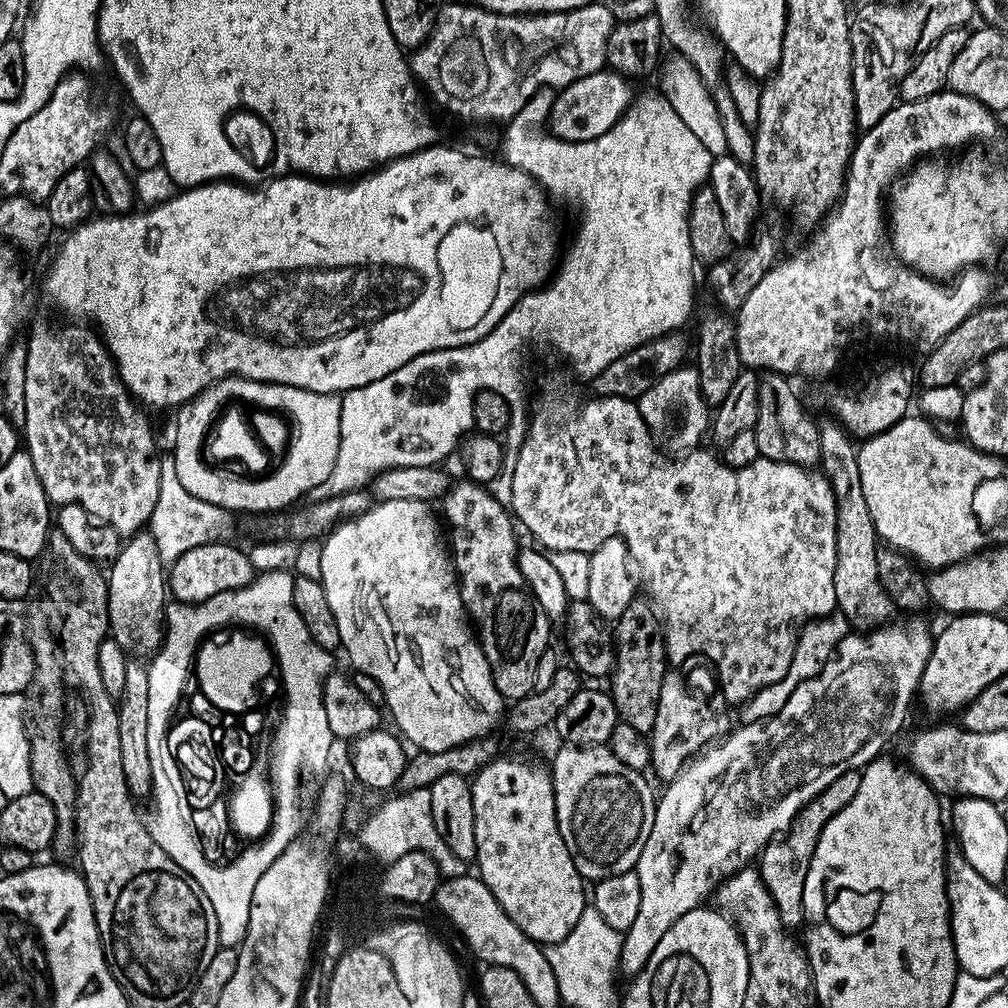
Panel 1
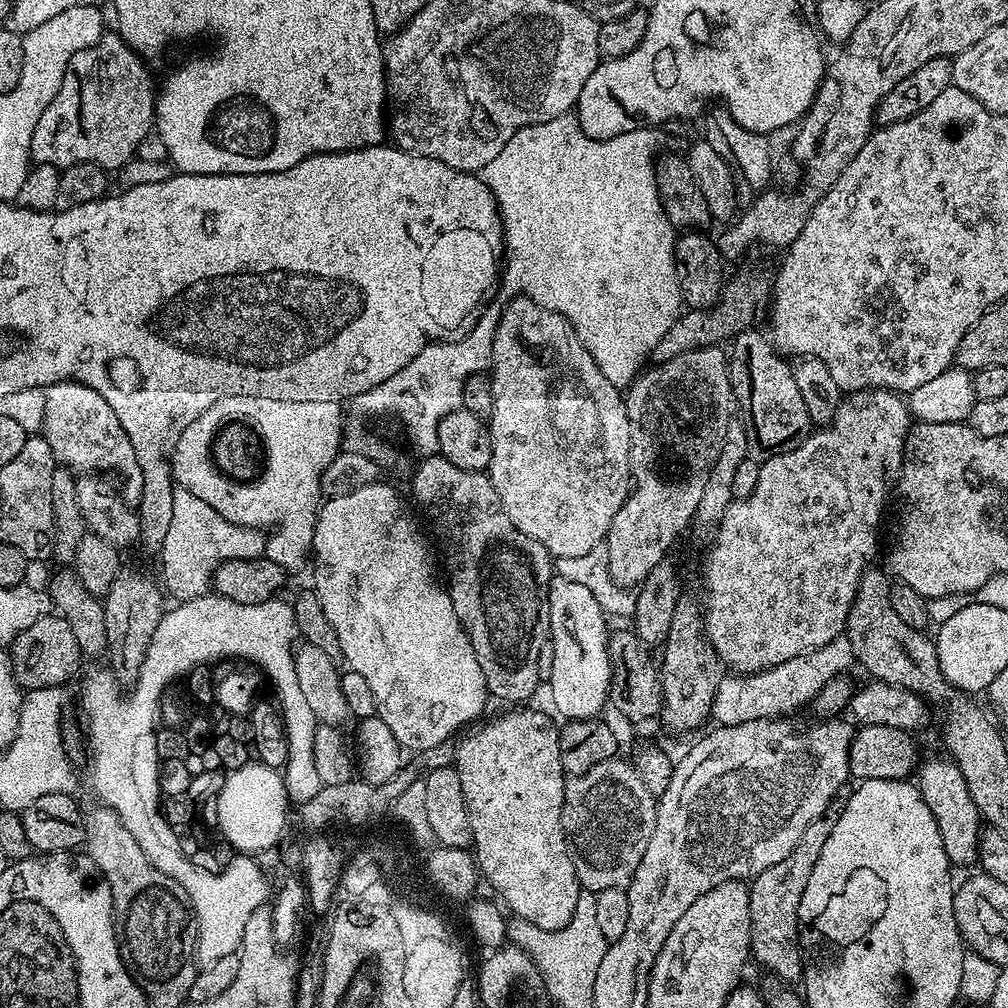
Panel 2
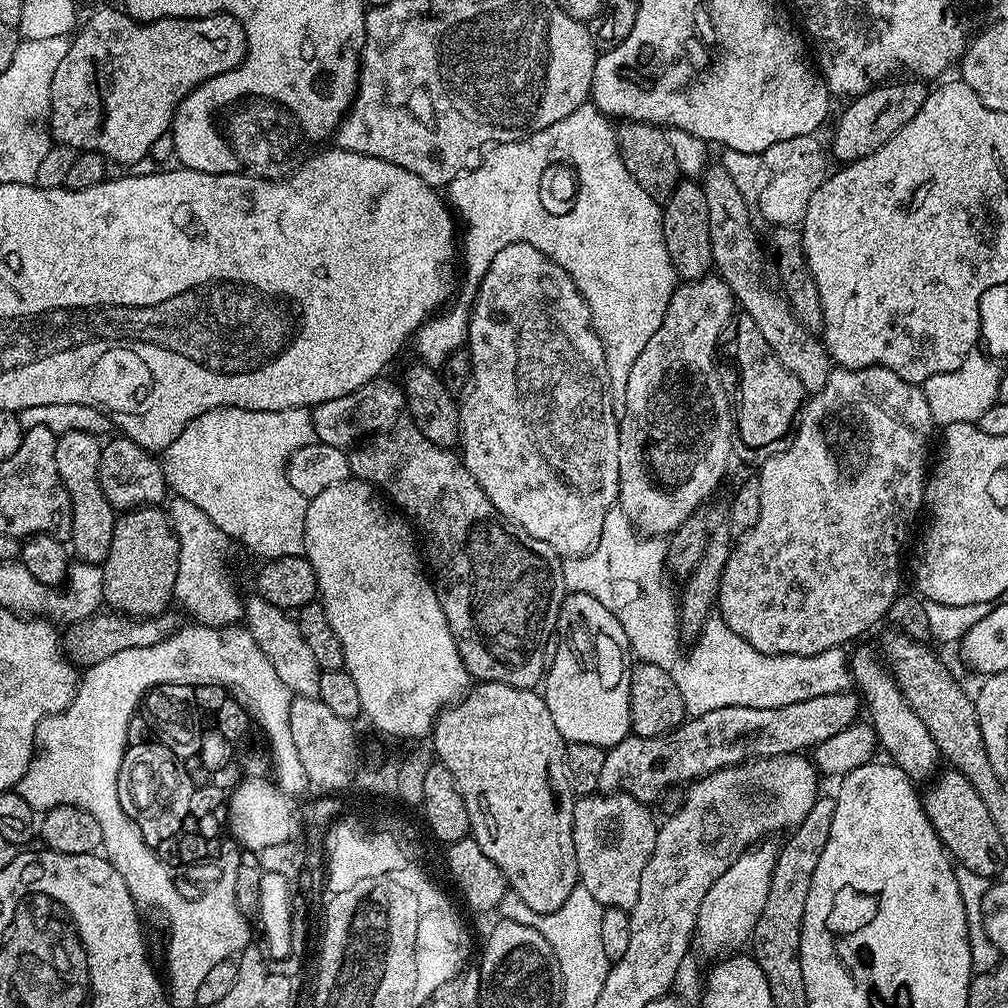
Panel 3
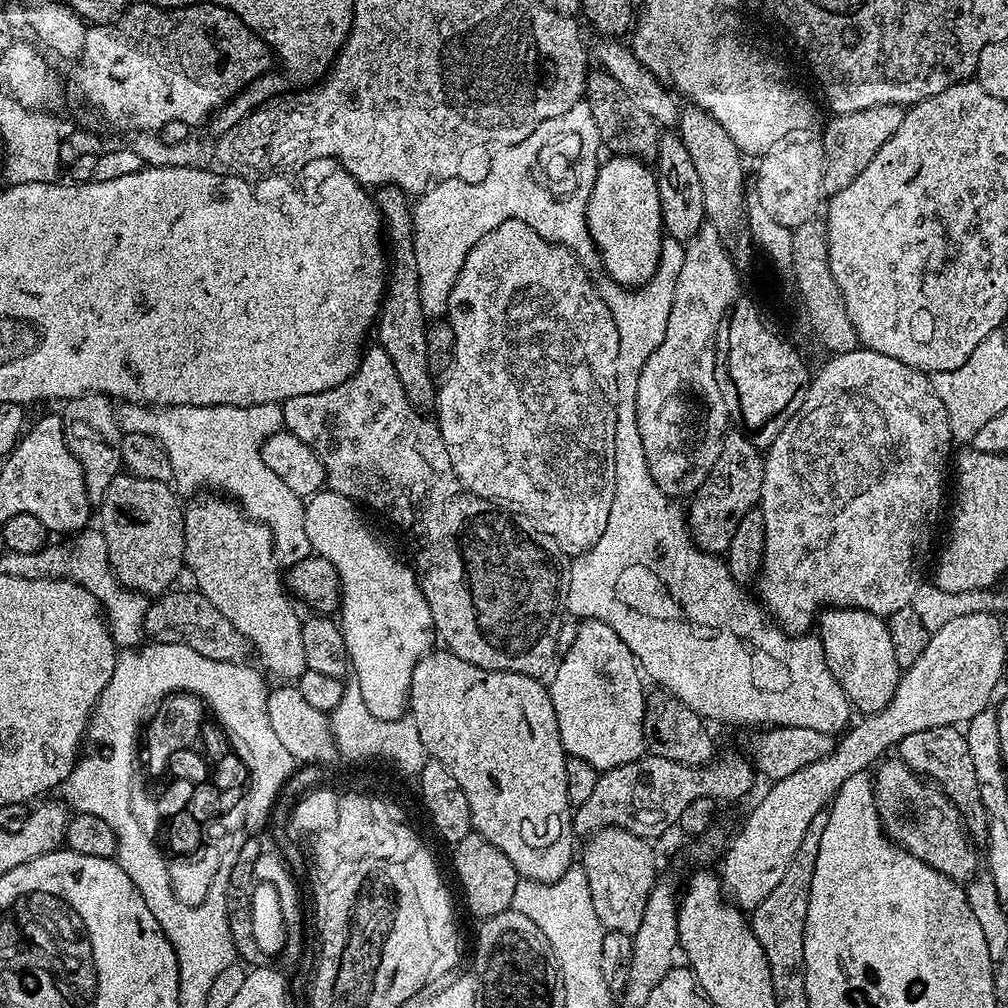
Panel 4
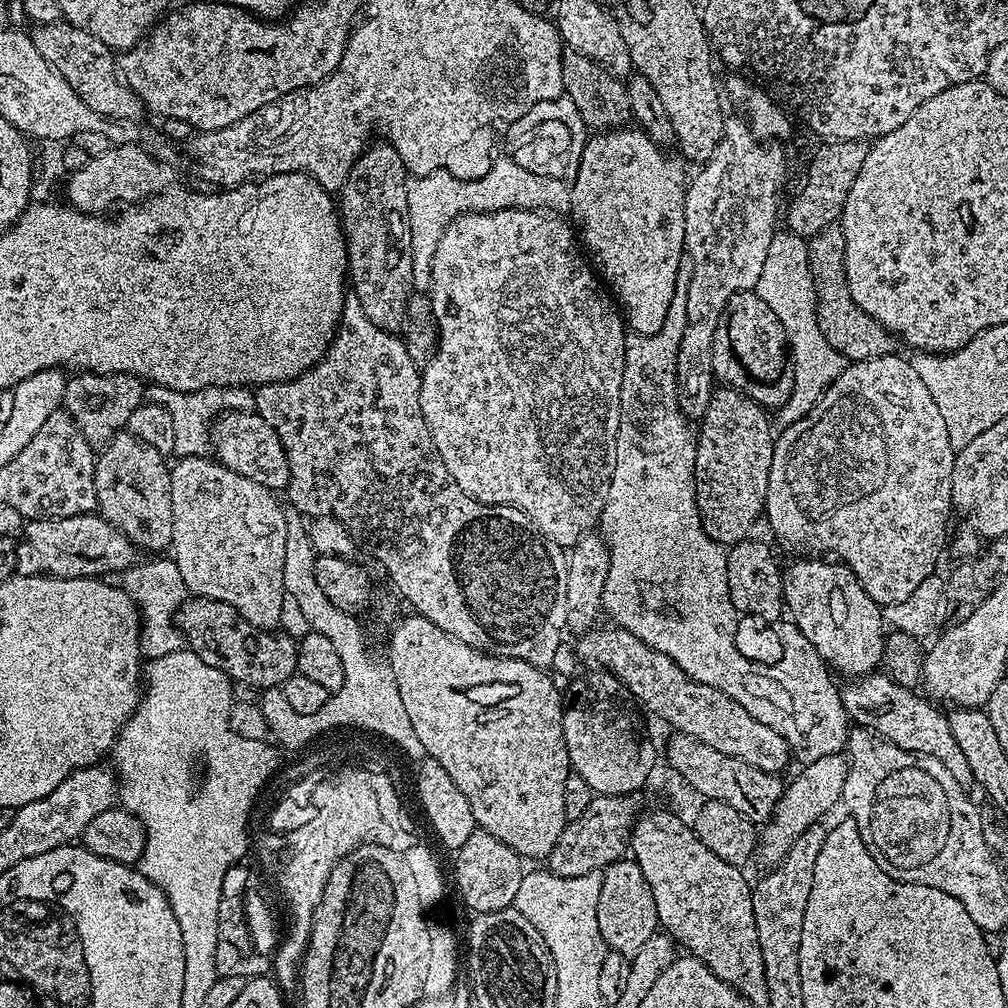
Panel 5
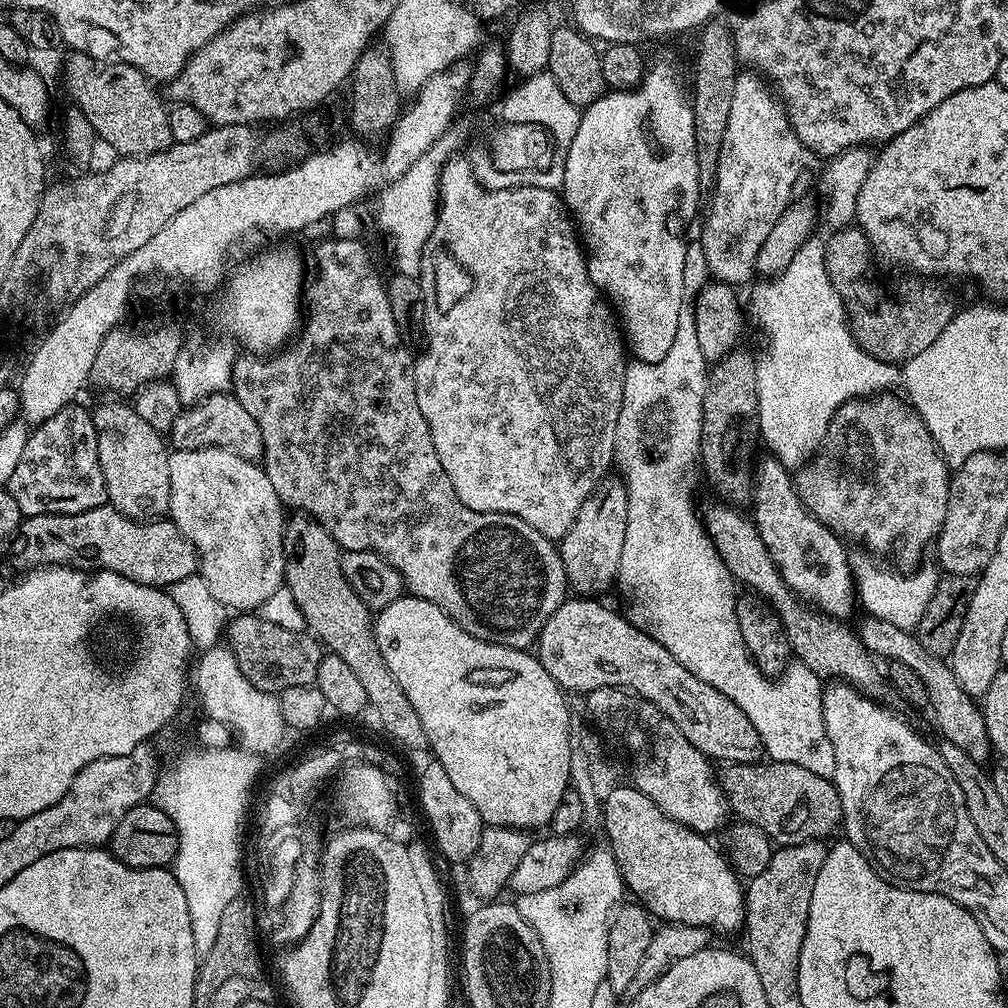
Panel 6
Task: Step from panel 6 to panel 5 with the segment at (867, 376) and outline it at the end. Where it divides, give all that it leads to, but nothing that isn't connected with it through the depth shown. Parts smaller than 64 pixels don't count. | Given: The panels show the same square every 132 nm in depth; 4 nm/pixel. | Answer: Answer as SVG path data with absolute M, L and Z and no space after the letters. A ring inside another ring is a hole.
M787 230L777 231L773 235L754 291L766 302L766 306L770 306L770 310L774 310L790 353L792 393L778 410L781 425L787 426L802 419L820 401L821 394L836 381L846 366L844 356L838 354L838 350L834 350L826 338L822 338L822 330L818 326L816 291L812 285L805 237L795 236Z

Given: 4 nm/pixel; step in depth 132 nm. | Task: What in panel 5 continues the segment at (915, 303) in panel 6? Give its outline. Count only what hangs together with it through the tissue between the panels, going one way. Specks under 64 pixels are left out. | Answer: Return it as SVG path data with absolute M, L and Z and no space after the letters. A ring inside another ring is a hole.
M839 223L818 230L808 241L808 265L812 285L816 291L816 317L822 330L822 338L844 356L845 361L869 360L879 356L893 355L894 337L876 320L870 318L850 298L850 290L844 274L844 250L846 242Z

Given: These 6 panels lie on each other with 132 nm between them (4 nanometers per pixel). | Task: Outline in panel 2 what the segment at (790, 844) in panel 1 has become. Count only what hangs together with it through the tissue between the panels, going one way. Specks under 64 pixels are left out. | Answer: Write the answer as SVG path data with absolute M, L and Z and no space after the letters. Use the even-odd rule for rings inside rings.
M851 783L838 786L836 797L826 806L826 810L798 838L794 850L782 858L770 870L762 870L762 874L753 876L748 884L750 894L750 934L752 947L750 949L754 960L757 960L766 971L781 982L799 981L802 976L802 961L800 959L800 919L798 910L802 906L802 894L806 894L806 882L810 882L810 873L814 870L814 862L822 855L822 846L826 846L826 838L830 838L830 830L840 817L844 803L852 796Z

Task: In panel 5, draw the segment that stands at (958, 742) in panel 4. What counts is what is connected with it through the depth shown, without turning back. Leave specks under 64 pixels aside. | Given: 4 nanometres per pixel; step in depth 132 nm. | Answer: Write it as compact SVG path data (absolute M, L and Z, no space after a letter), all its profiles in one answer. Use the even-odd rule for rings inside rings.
M877 670L871 676L861 676L848 682L848 685L843 685L840 688L840 701L844 703L845 712L855 719L857 716L860 720L872 720L871 727L877 737L889 740L891 744L907 752L919 752L938 758L942 766L946 766L946 770L954 774L954 782L962 786L973 783L970 762L966 762L966 754L962 754L962 749L954 739L947 715L934 708L936 706L919 691L903 688L891 676Z

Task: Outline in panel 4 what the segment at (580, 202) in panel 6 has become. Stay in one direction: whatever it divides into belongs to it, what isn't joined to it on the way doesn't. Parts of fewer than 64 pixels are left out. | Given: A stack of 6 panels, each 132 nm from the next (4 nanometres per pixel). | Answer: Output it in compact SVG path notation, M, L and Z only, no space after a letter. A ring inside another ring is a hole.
M612 156L605 159L596 169L596 181L590 190L588 209L584 221L588 224L590 238L596 244L599 263L608 271L607 279L620 287L635 290L656 273L656 265L660 261L662 243L662 225L660 222L660 199L658 186L651 167L639 159L628 156Z

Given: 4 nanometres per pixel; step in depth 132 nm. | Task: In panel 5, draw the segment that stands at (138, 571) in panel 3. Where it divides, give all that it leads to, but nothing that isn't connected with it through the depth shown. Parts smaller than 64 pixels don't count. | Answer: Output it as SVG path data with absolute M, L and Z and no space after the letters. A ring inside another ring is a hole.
M121 434L115 436L112 441L107 444L107 446L97 455L96 457L96 473L94 474L94 486L96 487L96 506L99 512L99 515L103 516L104 520L113 525L117 531L121 532L137 549L152 552L148 554L160 554L160 552L169 547L172 542L172 531L174 530L174 518L172 517L172 503L170 502L170 478L168 477L170 468L166 463L164 465L163 460L165 460L161 453L156 452L152 448L147 448L145 444L141 443L140 440L135 440L133 436L127 434Z

